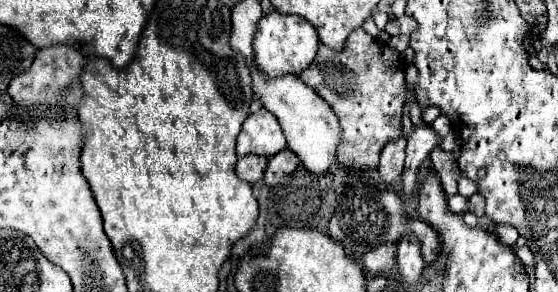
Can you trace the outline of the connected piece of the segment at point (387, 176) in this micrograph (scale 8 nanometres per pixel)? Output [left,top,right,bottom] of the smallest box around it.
[379,138,405,184]

